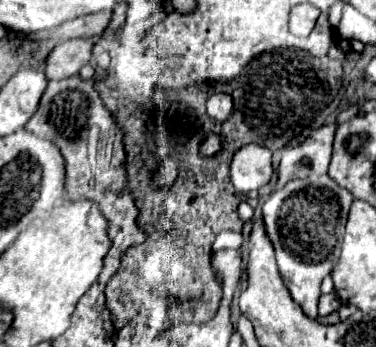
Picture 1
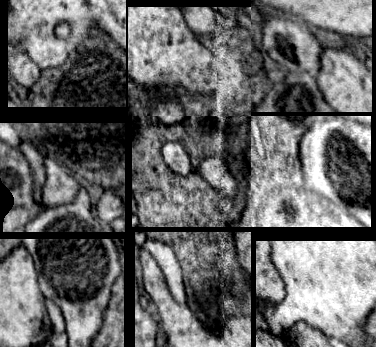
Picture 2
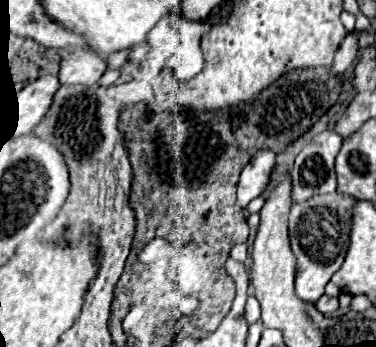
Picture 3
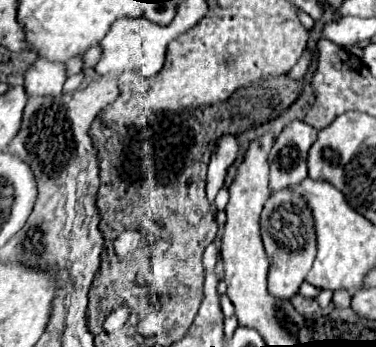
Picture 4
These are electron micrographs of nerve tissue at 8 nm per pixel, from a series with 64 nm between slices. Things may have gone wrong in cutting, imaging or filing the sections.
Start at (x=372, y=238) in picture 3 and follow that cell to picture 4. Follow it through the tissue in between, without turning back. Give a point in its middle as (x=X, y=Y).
(x=349, y=247)

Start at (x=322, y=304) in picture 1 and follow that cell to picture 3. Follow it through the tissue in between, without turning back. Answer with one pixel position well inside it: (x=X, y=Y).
(x=327, y=305)

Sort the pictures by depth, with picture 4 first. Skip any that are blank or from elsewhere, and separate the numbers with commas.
4, 3, 1, 2

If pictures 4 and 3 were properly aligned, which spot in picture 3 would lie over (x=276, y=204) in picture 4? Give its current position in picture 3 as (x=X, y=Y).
(x=307, y=211)

